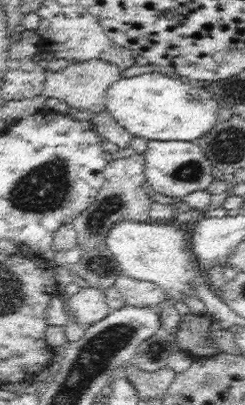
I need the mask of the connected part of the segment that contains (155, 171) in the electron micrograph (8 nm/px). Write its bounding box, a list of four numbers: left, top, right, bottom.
[145,140,213,197]

